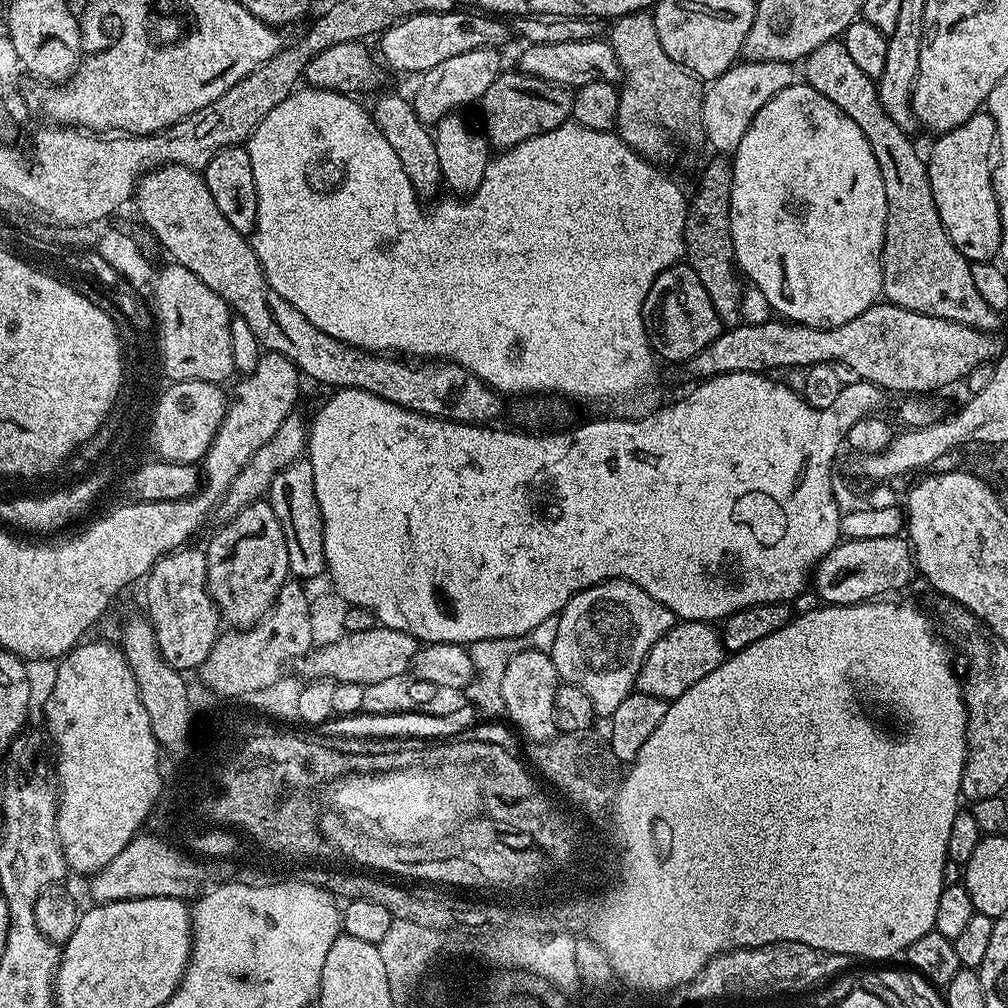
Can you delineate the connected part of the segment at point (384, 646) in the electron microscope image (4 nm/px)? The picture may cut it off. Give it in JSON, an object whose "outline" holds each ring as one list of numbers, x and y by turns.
{"outline":[[377,626,361,632,350,632,333,644,321,644,307,657,308,676,334,680,337,684,358,683,365,686,384,684,395,676,409,675,415,665,418,642,402,630]]}

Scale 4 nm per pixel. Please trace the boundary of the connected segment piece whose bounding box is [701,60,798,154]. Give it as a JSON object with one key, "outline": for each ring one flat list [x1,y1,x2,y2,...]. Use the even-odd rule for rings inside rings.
{"outline":[[744,60,727,68,717,80,705,87,704,101,701,106,701,126,704,139,716,147,720,154,735,153,736,148,746,138,746,130,750,130,750,122,782,90,786,90,797,79,798,72,792,64,786,62,750,62]]}

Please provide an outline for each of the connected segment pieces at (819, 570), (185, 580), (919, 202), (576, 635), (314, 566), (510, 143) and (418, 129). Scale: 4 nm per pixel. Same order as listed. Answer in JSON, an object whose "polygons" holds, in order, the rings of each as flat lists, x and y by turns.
{"polygons":[[[903,535,886,538,845,539,830,550,810,577,811,587,828,606,863,604,887,597,888,592,900,592,917,575,912,545]],[[192,547,178,548,175,552,170,552,167,556,162,557,143,585,143,587,145,586,144,600,148,603,146,615,156,630,158,650,162,654,164,663,169,664,171,668,176,669,181,674,187,673,187,668,199,669,200,664,206,662,206,654,210,654,217,636,221,635,222,632,220,611,208,592,207,554,203,547]],[[843,39,831,40,822,46,818,46,818,50,814,50,809,56,804,57,802,67,804,67,804,72,802,68,803,83,809,84,814,90,818,90,818,94,830,98,830,102,834,102,834,106,838,106,838,110,842,110,842,114,846,114,846,118,854,118,854,123,857,124,858,130,862,130,862,134,866,134,866,142,870,142,870,150,874,150,874,158,878,162,878,170,882,170,882,186,886,186,886,230,884,231,884,253,880,256,880,265,882,266,882,274,884,275,883,299,887,303,897,304,899,308,905,308,906,310,914,310,918,314,930,314,934,318,942,318,950,322,958,322,962,326,977,328,980,332,995,333,997,331,996,327,999,326,1000,320,1002,320,1001,313,996,312,990,306,986,306,986,301,982,298,982,294,978,294,977,288,974,287,972,264,956,249,954,242,950,242,950,238,942,226,942,218,938,218,938,206,934,206,934,190,930,190,930,178,928,177,928,166,925,157,922,155,922,152,920,156,919,150,912,145,912,140,908,137,911,135,905,129,900,128,894,122,894,118,890,118,886,114,886,110,882,110,882,102,876,89,877,81,871,80,866,74,862,74,862,70,850,58]],[[604,580,601,584,575,592,570,602,566,602,558,616,558,635,554,637,550,655,561,681,578,686,578,690,590,698,597,717,610,718,614,710,618,710,619,704,632,695,637,687,640,667,646,654,650,654,654,642,665,636,676,623,678,617,669,608,662,606,662,602,650,598,646,590,634,586,628,580]],[[301,458,281,470,269,488,266,500,272,505,273,512,281,523,282,534,285,535,291,575,304,582,315,576,325,575,324,523,318,498,314,494,312,463,306,458]],[[519,70,501,71,478,101,478,108,484,111,482,131,493,149,513,148,538,134,569,123,572,115,573,95,573,89,566,88,563,84,546,82,542,78,528,76]],[[379,93,370,115,379,129,382,130,383,137,394,149,394,154,398,155,398,160,407,174,412,188,416,190,418,196,427,198,432,195,442,184,441,166,438,163,438,152,433,133,423,124,413,110,411,101,396,93]]]}

